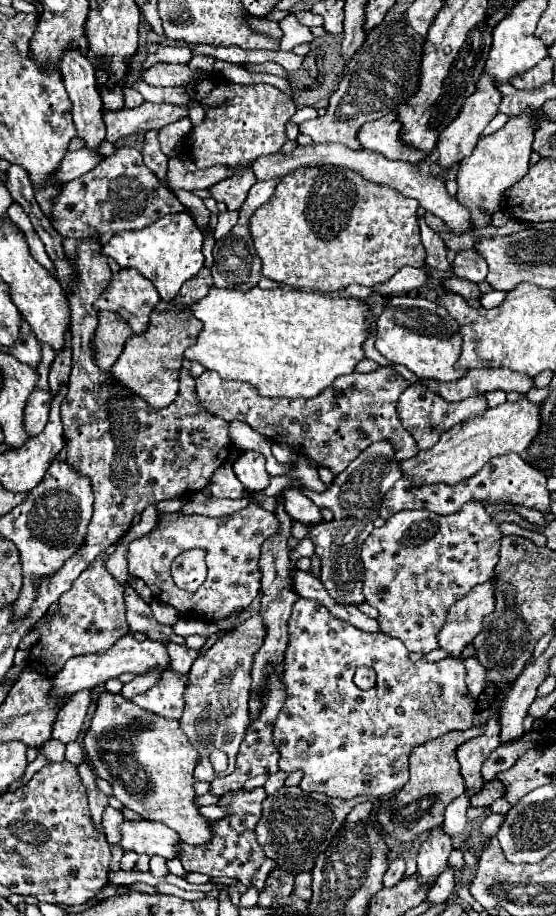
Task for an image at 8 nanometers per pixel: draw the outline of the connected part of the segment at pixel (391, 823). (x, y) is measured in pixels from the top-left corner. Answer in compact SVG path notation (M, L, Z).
M470 728L466 732L456 730L416 746L410 758L410 780L398 794L394 794L392 798L384 800L378 806L376 810L378 826L398 842L412 842L420 832L432 830L434 826L442 824L446 806L460 794L464 794L464 778L460 774L458 760L454 758L454 750L462 742L480 734L484 734L484 728Z

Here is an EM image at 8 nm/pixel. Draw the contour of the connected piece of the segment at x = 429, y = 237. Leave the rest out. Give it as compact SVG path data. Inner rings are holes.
M420 218L418 224L420 224L420 238L426 248L426 264L436 268L438 272L450 272L450 264L446 260L446 244L426 226L424 218Z

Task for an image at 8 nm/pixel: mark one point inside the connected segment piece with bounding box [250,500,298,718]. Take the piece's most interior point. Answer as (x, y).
(279, 597)

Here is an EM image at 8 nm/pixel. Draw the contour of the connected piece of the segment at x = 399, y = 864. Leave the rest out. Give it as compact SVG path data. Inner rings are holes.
M402 858L390 860L388 872L386 872L386 876L384 876L384 886L394 886L396 882L400 882L402 876L404 876L404 870L406 870L406 862L404 862Z

